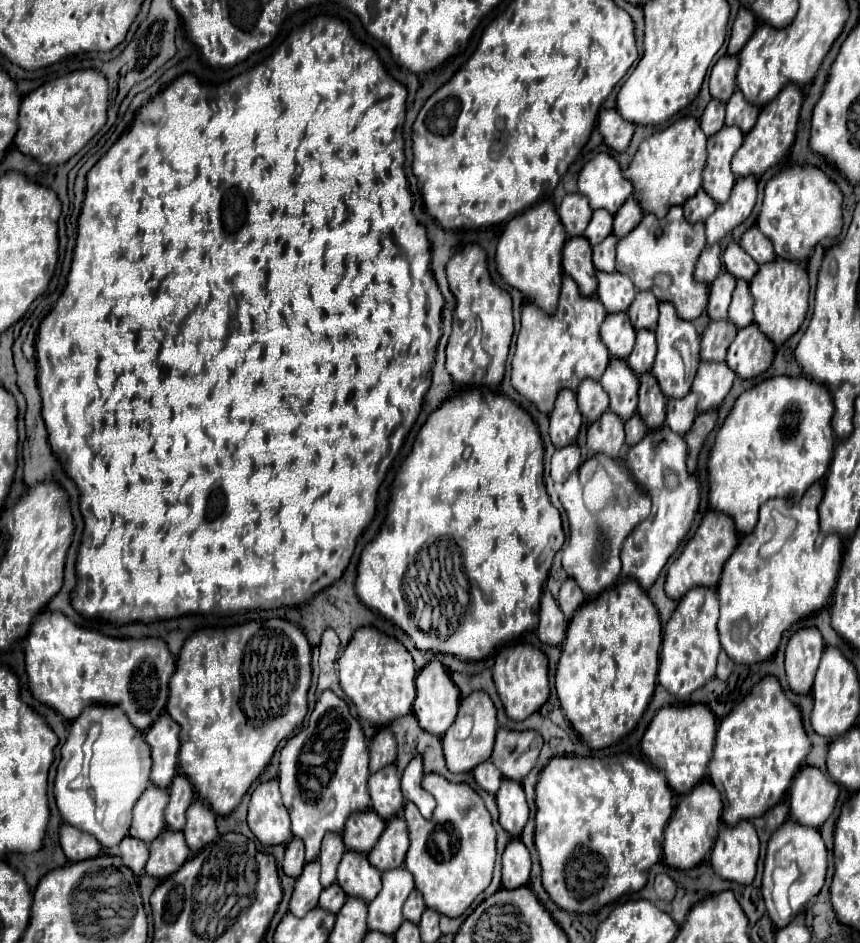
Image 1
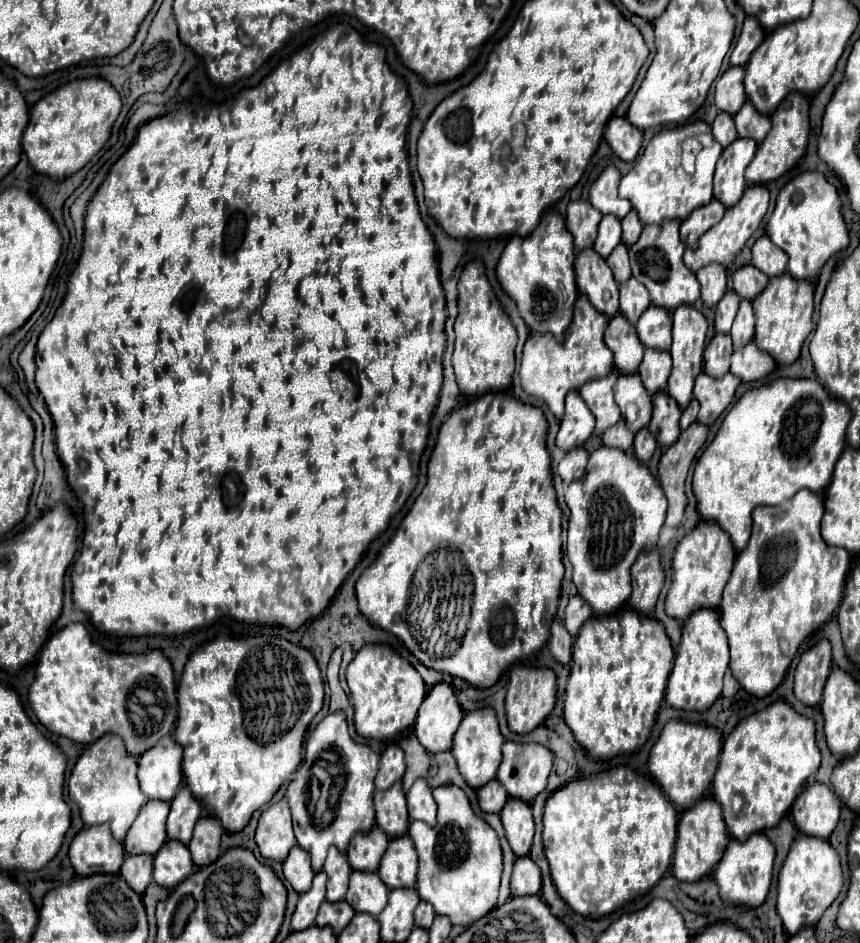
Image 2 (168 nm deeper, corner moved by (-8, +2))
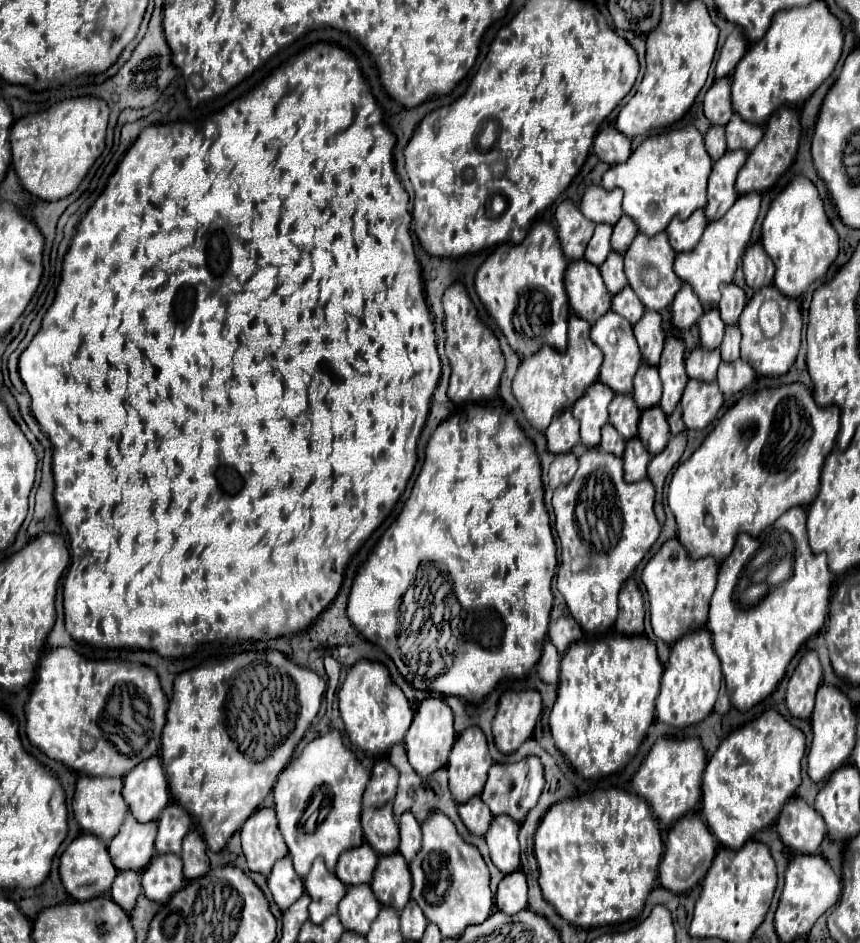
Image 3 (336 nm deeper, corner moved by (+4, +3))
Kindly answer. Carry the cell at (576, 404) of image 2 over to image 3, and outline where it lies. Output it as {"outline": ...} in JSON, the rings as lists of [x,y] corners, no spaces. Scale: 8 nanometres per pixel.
{"outline":[[[566,409],[556,419],[552,419],[550,427],[546,429],[546,439],[548,439],[548,449],[558,455],[562,451],[570,451],[574,445],[580,443],[578,435],[578,421],[574,419],[572,411]]]}

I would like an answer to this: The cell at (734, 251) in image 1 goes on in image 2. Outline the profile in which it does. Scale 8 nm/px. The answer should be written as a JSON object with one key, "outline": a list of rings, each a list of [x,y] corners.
{"outline":[[[748,264],[748,266],[744,266],[744,268],[740,268],[740,270],[734,272],[732,282],[734,282],[734,292],[742,300],[754,300],[766,288],[768,276],[762,274],[752,264]]]}

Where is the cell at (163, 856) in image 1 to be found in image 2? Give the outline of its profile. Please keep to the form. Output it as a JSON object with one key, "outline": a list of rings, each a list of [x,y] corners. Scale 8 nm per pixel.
{"outline":[[[168,840],[160,852],[154,856],[154,882],[168,890],[176,888],[180,880],[186,880],[194,872],[194,862],[190,850],[176,842]]]}

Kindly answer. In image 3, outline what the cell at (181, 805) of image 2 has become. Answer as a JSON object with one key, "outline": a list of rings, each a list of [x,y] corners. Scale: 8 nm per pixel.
{"outline":[[[168,803],[156,823],[158,823],[156,851],[158,853],[174,853],[174,855],[180,855],[182,837],[192,827],[190,815],[178,803]]]}

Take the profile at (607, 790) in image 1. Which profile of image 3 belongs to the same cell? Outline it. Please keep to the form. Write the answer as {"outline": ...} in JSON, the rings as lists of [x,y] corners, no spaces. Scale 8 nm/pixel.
{"outline":[[[596,789],[578,797],[554,803],[542,817],[534,835],[534,855],[540,867],[540,887],[544,899],[556,907],[558,915],[578,927],[602,927],[634,919],[656,883],[662,855],[662,837],[648,803],[618,789]]]}

